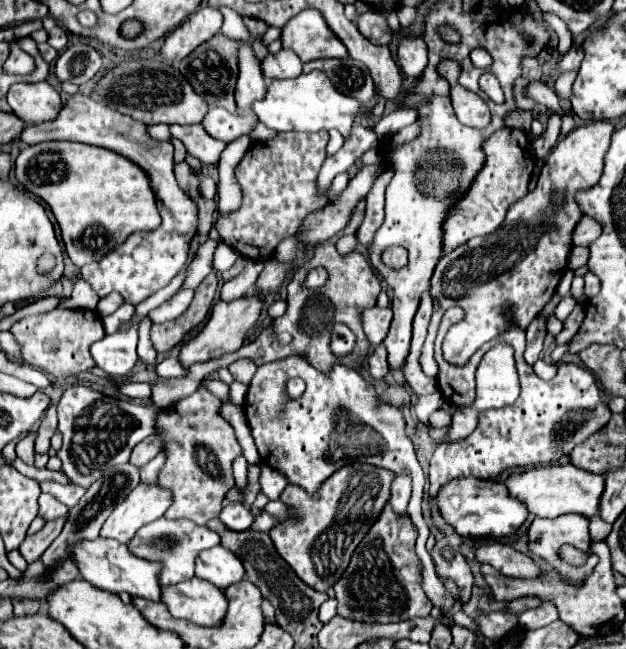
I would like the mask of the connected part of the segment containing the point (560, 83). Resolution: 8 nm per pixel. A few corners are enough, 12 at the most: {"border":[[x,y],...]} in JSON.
{"border":[[564,72],[554,88],[560,98],[570,98],[574,72]]}

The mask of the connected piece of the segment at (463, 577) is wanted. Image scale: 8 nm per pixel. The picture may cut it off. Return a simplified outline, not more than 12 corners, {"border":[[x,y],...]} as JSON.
{"border":[[432,510],[436,526],[446,532],[430,556],[436,576],[454,580],[458,602],[472,596],[474,578],[458,546],[462,538]]}

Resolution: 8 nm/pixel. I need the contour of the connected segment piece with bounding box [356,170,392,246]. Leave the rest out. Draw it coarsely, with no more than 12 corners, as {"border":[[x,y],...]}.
{"border":[[390,170],[376,178],[366,196],[366,216],[356,232],[364,246],[384,220],[384,190]]}

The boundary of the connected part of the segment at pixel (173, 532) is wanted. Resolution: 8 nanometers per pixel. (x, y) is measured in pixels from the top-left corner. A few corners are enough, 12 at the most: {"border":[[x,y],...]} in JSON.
{"border":[[158,518],[126,546],[160,562],[160,586],[192,578],[196,556],[220,544],[206,526]]}

